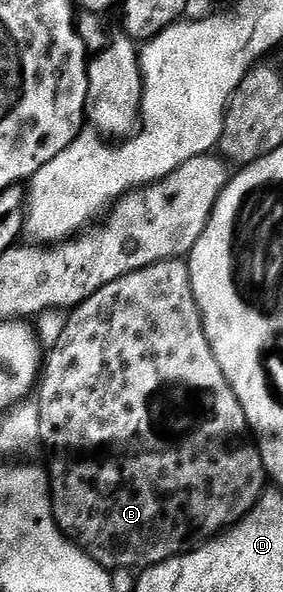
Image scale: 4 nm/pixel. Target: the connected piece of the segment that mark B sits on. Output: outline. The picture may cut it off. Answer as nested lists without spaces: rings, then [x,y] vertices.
[[[168,259],[135,273],[127,273],[127,277],[111,281],[111,285],[103,285],[99,293],[72,308],[68,315],[69,320],[66,321],[53,352],[50,355],[48,352],[44,360],[35,403],[35,410],[39,413],[41,441],[47,448],[53,516],[62,535],[76,543],[98,565],[117,572],[129,571],[132,567],[157,567],[160,563],[166,563],[169,559],[176,559],[200,547],[202,543],[228,531],[230,527],[236,527],[260,501],[267,487],[267,476],[247,417],[231,385],[223,377],[223,369],[219,369],[219,361],[215,361],[215,353],[205,336],[205,326],[201,320],[201,310],[195,301],[188,262],[185,259]]]

